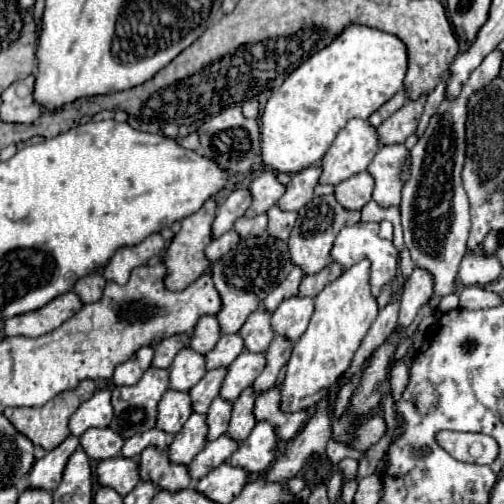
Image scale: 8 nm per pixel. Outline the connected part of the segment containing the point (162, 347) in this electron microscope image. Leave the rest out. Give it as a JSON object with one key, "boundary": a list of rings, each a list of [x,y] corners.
{"boundary":[[[181,333],[181,335],[173,335],[163,339],[157,347],[155,347],[155,357],[153,357],[153,365],[161,367],[161,369],[169,369],[177,351],[189,345],[189,335]]]}

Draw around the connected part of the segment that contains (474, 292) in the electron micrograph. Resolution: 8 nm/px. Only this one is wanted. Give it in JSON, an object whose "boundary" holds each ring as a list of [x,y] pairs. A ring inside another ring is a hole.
{"boundary":[[[481,285],[463,287],[459,291],[459,299],[461,299],[463,309],[487,309],[487,307],[499,307],[503,303],[499,293],[489,291]]]}

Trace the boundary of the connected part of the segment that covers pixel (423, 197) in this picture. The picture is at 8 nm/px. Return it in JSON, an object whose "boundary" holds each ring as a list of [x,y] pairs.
{"boundary":[[[491,51],[483,63],[471,73],[471,77],[467,79],[467,83],[463,85],[459,97],[455,99],[443,99],[437,107],[437,113],[431,117],[423,137],[417,141],[417,145],[411,149],[411,175],[405,181],[403,187],[403,199],[401,199],[401,221],[403,221],[403,233],[405,233],[405,245],[411,251],[413,263],[417,267],[427,269],[433,275],[435,281],[435,295],[447,295],[451,291],[455,291],[455,275],[457,275],[457,267],[463,259],[463,255],[467,253],[467,237],[469,237],[469,229],[471,229],[471,219],[469,219],[469,199],[465,195],[463,189],[463,179],[461,179],[461,171],[465,165],[465,151],[467,151],[467,143],[465,143],[465,123],[467,123],[467,103],[469,97],[477,91],[481,91],[483,87],[487,87],[501,71],[501,59],[503,55],[499,51]]]}

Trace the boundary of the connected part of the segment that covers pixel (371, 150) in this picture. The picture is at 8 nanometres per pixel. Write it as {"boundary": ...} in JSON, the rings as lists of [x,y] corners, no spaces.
{"boundary":[[[359,117],[351,119],[351,121],[339,131],[339,135],[337,135],[337,139],[333,141],[331,149],[325,153],[325,157],[323,157],[323,161],[321,161],[323,173],[321,173],[319,183],[337,185],[337,183],[341,183],[341,181],[353,177],[353,175],[365,171],[367,165],[371,163],[373,155],[377,153],[377,149],[379,149],[379,135],[377,135],[377,129],[375,129],[373,125],[369,125],[367,119],[359,119]]]}

